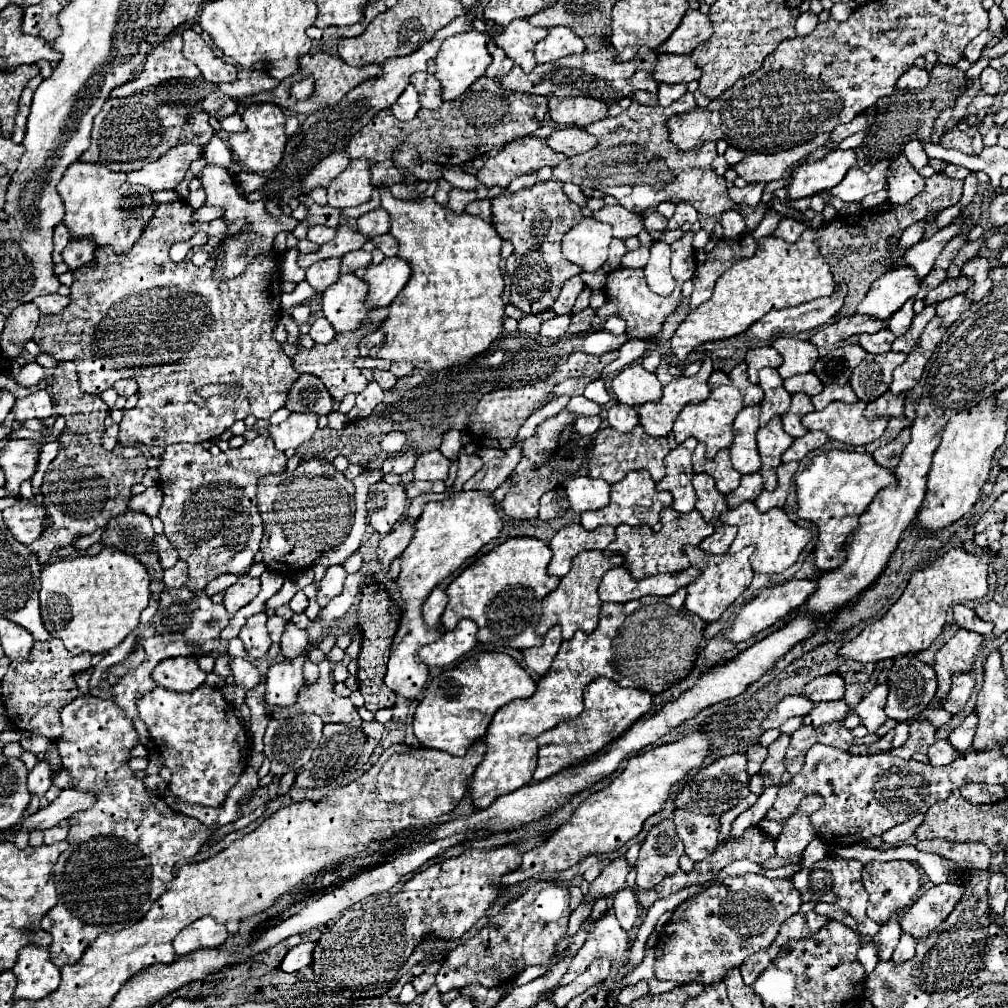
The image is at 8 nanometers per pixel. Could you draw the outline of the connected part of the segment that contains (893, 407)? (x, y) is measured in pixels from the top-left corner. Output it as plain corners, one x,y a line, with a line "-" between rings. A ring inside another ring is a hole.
885,391
885,395
881,395
879,399
867,403
865,417
867,419
897,417
903,413
903,401
905,401
905,395
893,395
891,391

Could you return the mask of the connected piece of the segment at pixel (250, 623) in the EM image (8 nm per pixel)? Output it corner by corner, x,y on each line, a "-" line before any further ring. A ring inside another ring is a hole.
257,613
253,617
247,619
247,623
241,627
239,631
239,639
243,641
247,653
255,659
263,657
271,645
271,639
269,639
269,633
265,629
265,621
267,621
267,615
265,613

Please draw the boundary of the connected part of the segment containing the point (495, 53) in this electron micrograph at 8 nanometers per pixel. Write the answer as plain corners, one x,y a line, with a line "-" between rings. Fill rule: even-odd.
493,39
487,43
487,49
489,49
489,53
491,53
493,61
491,61
491,65
487,67
487,71
485,71
485,73
487,73
489,77
503,77
503,75
507,75
515,63
511,63
511,59
503,53
503,49
501,49
501,47
497,47
497,45
495,45
495,41
493,41

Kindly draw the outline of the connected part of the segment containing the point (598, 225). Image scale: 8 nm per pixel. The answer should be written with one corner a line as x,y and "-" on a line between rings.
585,217
565,233
561,241
563,257
583,271
597,271
607,261
611,237
611,227
607,223

